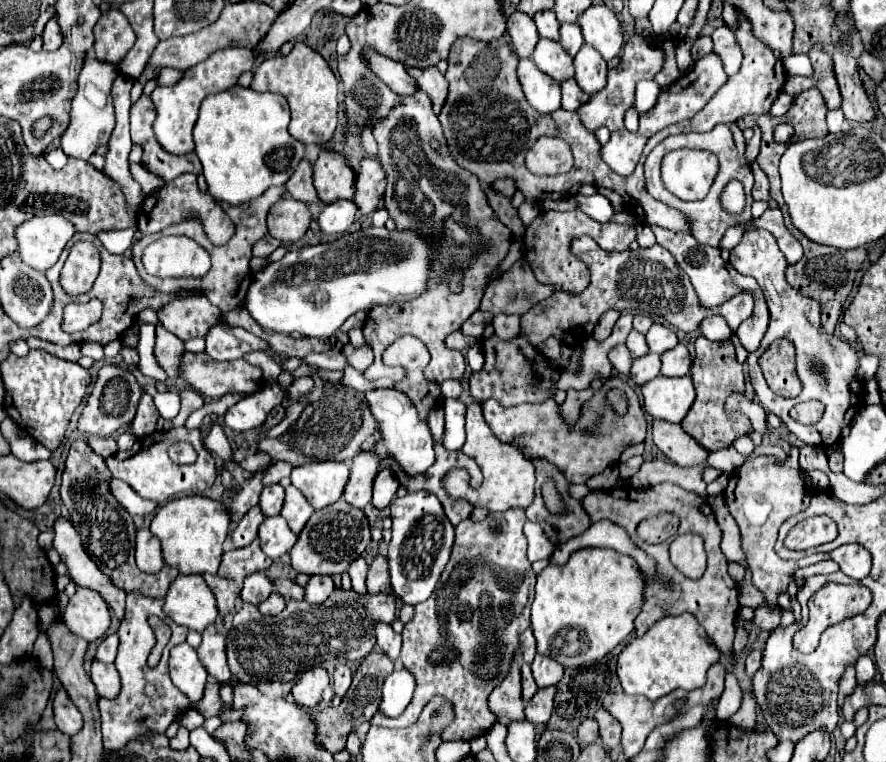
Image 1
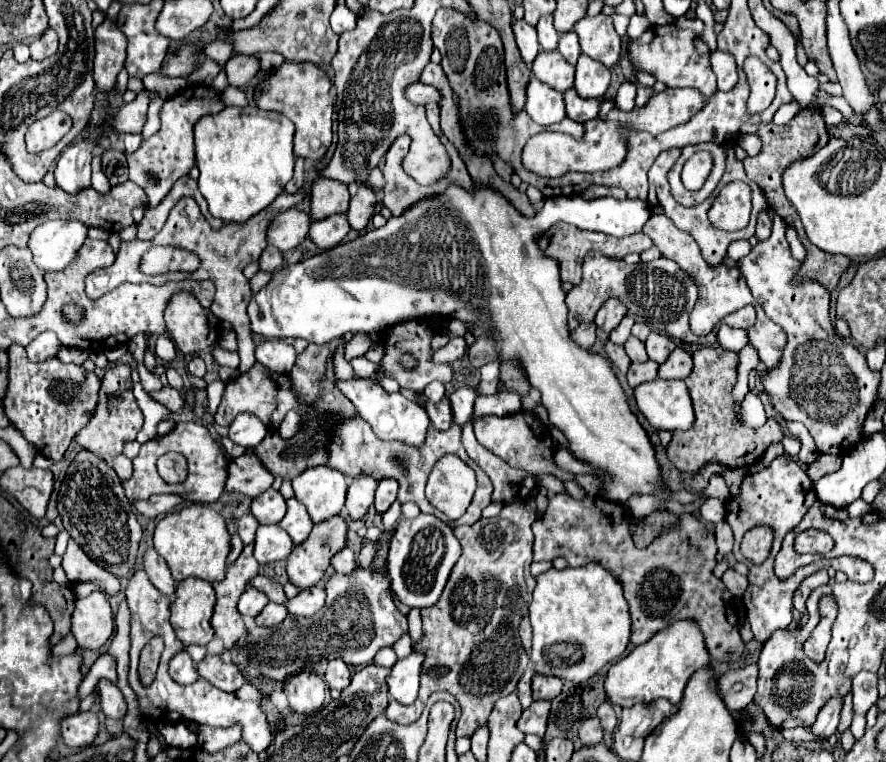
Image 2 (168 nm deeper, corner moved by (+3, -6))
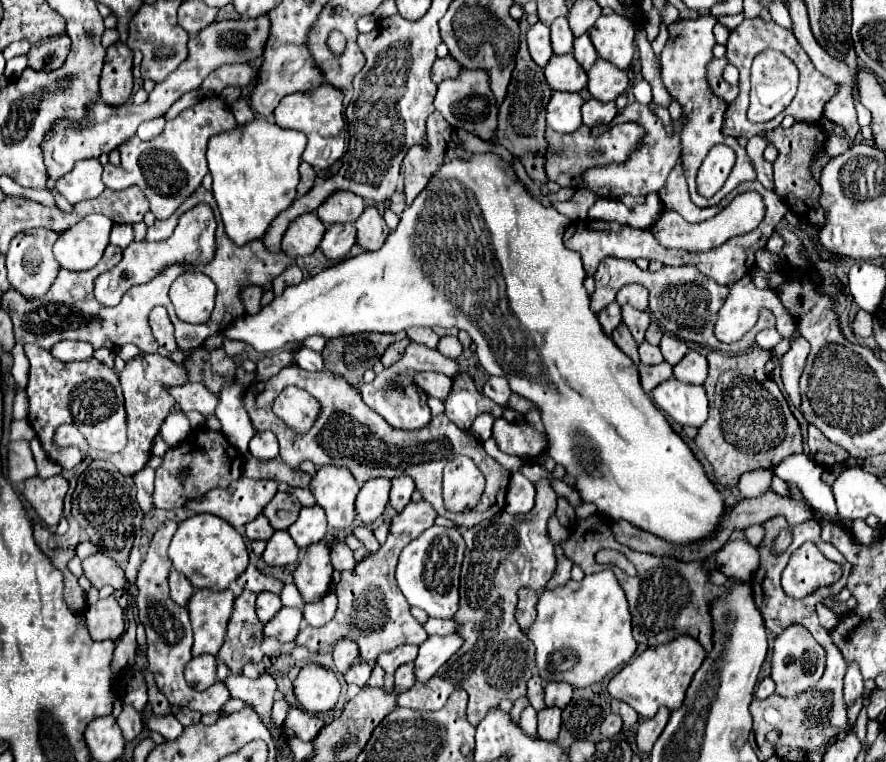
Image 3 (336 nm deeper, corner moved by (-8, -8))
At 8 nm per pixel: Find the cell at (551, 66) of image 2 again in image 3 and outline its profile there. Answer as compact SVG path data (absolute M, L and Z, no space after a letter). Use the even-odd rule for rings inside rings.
M570 52L552 56L550 62L544 66L544 76L552 90L562 92L580 92L588 82L584 68L580 68Z

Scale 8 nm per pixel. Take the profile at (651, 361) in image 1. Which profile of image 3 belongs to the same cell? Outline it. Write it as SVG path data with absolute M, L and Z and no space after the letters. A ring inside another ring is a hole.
M662 362L662 364L656 364L656 366L640 364L638 372L640 372L640 384L642 384L646 394L652 394L652 390L658 384L662 384L662 382L672 378L672 366L668 362Z

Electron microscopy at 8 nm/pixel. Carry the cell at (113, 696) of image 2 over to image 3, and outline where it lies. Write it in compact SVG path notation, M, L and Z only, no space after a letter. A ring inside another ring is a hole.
M124 704L122 712L120 712L120 716L118 716L118 726L120 726L120 730L122 730L122 734L124 734L124 738L126 738L128 742L140 736L140 732L142 732L142 718L140 718L140 714L136 712L134 706Z

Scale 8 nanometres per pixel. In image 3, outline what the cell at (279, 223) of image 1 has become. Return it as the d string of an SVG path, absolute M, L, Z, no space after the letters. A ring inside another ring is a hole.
M314 212L302 214L296 220L292 220L288 230L284 232L282 250L290 258L308 256L318 248L324 232L326 232L326 226L320 222L320 218Z

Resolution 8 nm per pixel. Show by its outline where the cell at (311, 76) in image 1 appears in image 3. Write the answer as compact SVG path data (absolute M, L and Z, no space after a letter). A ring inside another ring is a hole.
M320 84L306 92L296 92L292 96L284 96L284 100L280 100L280 104L274 110L274 122L278 126L300 130L306 134L308 144L302 154L302 160L308 162L316 170L324 170L324 168L332 166L346 152L342 100L344 100L344 94L340 88L330 86L330 84Z

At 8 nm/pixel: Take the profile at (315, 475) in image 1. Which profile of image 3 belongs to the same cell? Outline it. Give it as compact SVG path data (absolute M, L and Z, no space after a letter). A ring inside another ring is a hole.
M322 466L312 476L310 490L316 498L316 504L324 508L328 526L332 530L348 528L354 524L356 510L354 502L360 492L360 484L348 468L342 466Z

